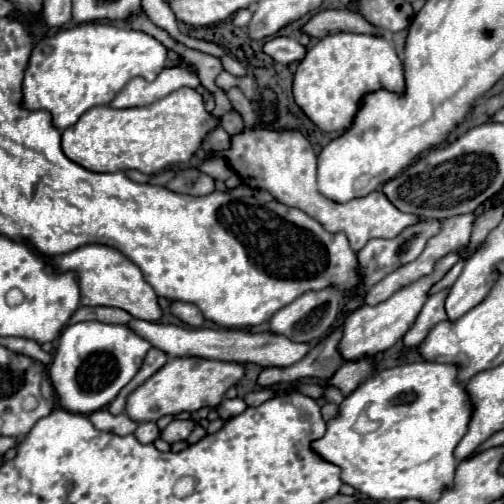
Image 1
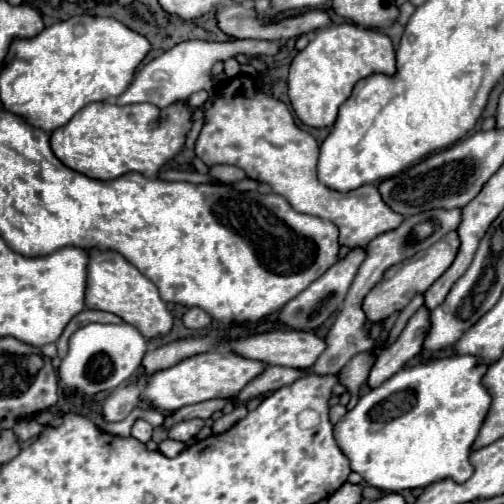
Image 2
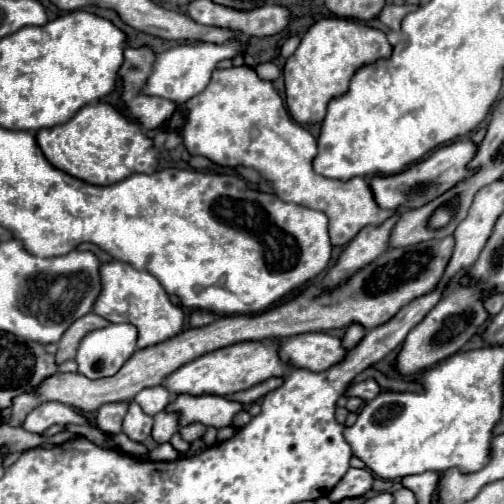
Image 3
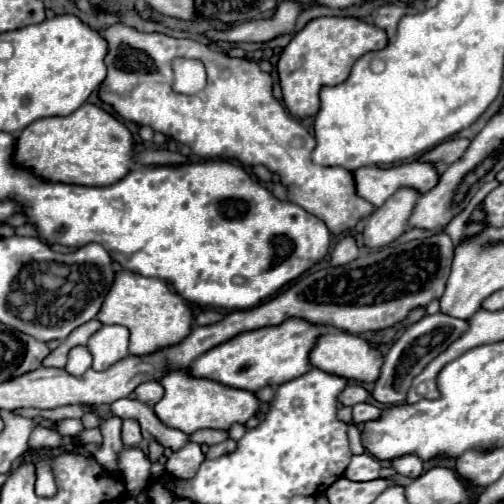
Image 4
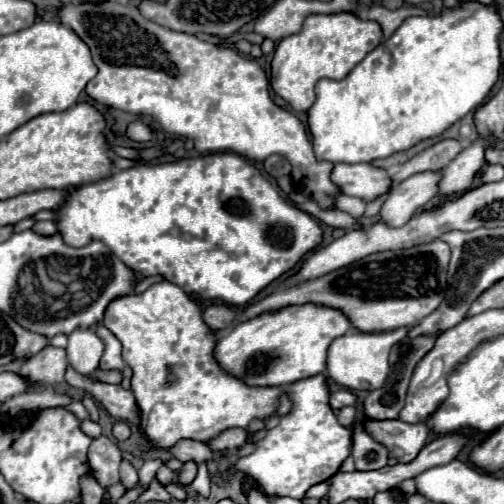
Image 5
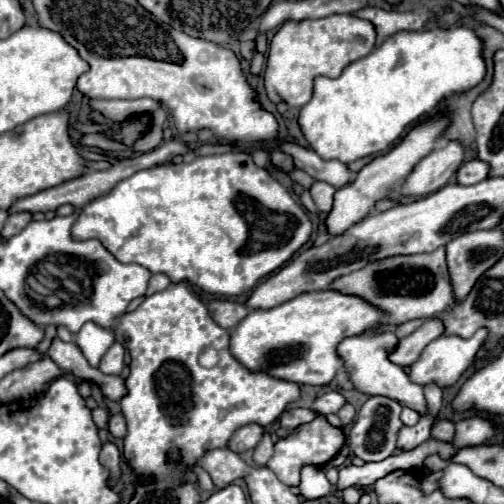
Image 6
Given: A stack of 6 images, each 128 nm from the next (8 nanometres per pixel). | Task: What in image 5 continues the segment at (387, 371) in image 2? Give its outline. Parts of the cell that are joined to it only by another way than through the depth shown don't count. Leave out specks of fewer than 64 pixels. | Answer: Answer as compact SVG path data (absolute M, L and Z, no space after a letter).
M338 390L330 396L330 408L332 410L338 410L338 408L344 408L344 406L352 406L356 402L356 396L350 392L350 390Z

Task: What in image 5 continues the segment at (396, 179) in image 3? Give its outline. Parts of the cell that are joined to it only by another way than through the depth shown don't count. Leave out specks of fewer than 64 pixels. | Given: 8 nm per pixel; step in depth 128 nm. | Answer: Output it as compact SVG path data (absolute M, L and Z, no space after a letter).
M334 164L330 178L340 188L340 192L358 196L366 202L378 198L390 188L386 170L374 168L370 164Z

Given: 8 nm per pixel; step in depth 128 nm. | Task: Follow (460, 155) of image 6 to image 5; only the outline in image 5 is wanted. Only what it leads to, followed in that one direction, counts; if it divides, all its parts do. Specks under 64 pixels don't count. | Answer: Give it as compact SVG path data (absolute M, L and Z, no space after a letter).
M418 172L404 182L400 182L380 208L380 218L390 226L404 226L412 214L424 210L436 198L436 180L440 180L440 172Z

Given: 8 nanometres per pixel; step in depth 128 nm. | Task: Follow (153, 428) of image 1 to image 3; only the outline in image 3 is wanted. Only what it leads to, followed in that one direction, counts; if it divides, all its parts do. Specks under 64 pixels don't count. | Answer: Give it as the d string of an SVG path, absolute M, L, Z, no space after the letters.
M132 400L128 406L128 414L124 416L122 432L134 442L142 442L146 436L150 436L150 430L152 430L152 416L144 414L142 408Z

